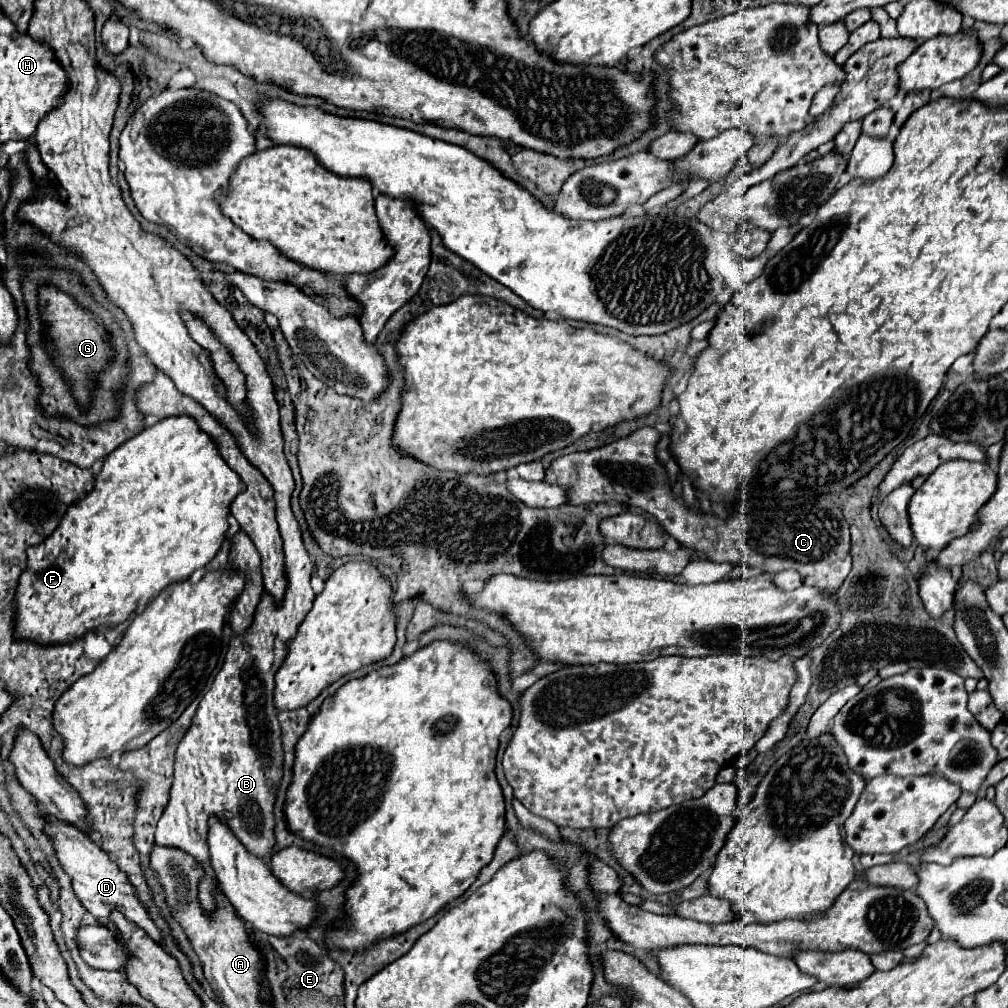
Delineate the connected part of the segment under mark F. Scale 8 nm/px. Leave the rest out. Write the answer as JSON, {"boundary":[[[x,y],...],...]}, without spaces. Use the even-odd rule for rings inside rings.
{"boundary":[[[173,416],[173,418],[163,418],[163,420],[155,422],[153,426],[143,428],[137,436],[133,436],[131,440],[127,440],[125,444],[115,448],[105,458],[101,472],[95,476],[93,490],[87,492],[83,498],[79,498],[77,504],[69,506],[65,516],[59,520],[57,530],[49,538],[45,538],[41,544],[31,546],[27,550],[27,568],[23,570],[23,574],[19,578],[19,586],[17,586],[17,594],[15,594],[15,602],[13,602],[15,604],[13,638],[37,642],[39,646],[67,644],[67,642],[73,642],[77,638],[83,638],[87,632],[93,632],[99,626],[117,626],[117,624],[125,622],[137,610],[137,606],[149,604],[161,590],[165,590],[167,586],[171,586],[175,582],[187,580],[195,570],[203,568],[205,564],[209,564],[213,560],[213,556],[217,554],[221,542],[225,540],[225,532],[229,528],[229,522],[227,522],[229,504],[233,502],[233,498],[239,492],[243,492],[243,488],[245,488],[243,480],[221,458],[221,454],[215,446],[215,440],[211,436],[207,436],[207,432],[203,432],[193,418]]]}

